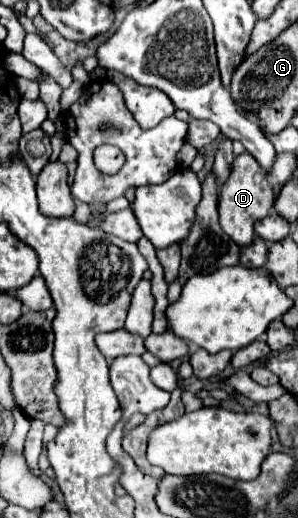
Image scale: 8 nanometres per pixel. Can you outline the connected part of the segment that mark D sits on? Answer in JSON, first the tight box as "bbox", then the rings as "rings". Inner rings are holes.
{"bbox":[218,153,274,247],"rings":[[[242,153],[234,159],[230,177],[220,189],[218,195],[218,215],[220,215],[220,225],[228,237],[232,237],[240,247],[250,245],[254,239],[254,223],[258,219],[264,219],[272,205],[274,205],[274,193],[272,187],[266,179],[266,171],[258,165],[258,161],[250,153]]]}

